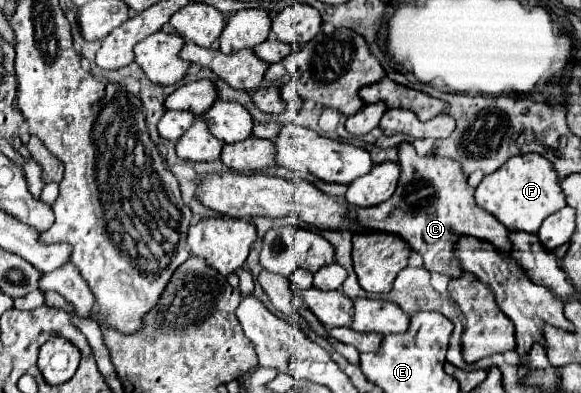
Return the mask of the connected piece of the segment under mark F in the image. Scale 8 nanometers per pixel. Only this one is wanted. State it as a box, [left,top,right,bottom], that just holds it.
[475,154,565,234]

